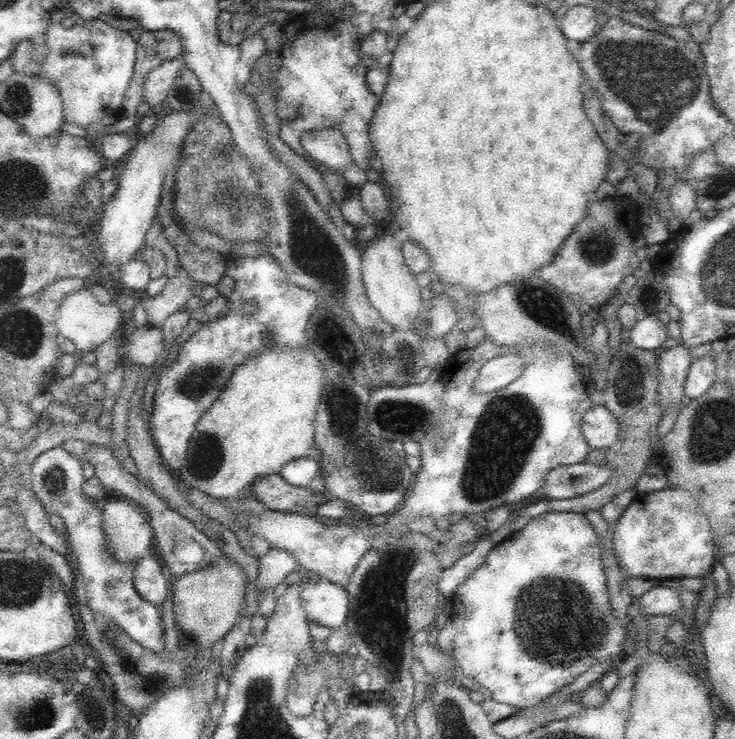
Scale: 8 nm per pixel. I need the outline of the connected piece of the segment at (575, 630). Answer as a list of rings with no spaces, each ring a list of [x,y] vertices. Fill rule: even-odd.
[[[546,512],[544,516],[530,520],[524,528],[518,532],[513,532],[507,539],[497,544],[488,554],[486,562],[462,582],[460,588],[456,590],[449,601],[452,604],[450,619],[452,622],[450,625],[455,630],[452,654],[458,668],[459,680],[471,686],[482,686],[492,693],[492,699],[496,702],[514,705],[519,709],[540,704],[541,701],[552,697],[562,688],[568,686],[580,674],[586,672],[590,666],[594,666],[596,662],[602,662],[602,660],[616,656],[622,650],[626,636],[632,632],[632,628],[628,624],[624,625],[624,621],[618,619],[610,607],[607,576],[601,563],[601,547],[598,543],[598,536],[596,536],[596,531],[592,528],[584,512]],[[514,634],[520,640],[512,640]]]

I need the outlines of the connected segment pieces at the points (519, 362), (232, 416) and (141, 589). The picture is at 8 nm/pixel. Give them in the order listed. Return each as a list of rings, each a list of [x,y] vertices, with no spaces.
[[[504,354],[486,361],[474,379],[474,389],[480,393],[510,389],[524,370],[523,362],[524,359],[517,354]]]
[[[308,346],[294,352],[282,352],[277,348],[244,360],[232,374],[230,384],[220,393],[218,400],[201,417],[195,427],[186,452],[184,464],[178,471],[180,481],[213,499],[232,500],[236,496],[253,494],[257,479],[270,474],[281,474],[284,466],[299,458],[322,458],[315,442],[315,422],[318,412],[318,396],[322,390],[322,364]]]
[[[153,556],[145,557],[132,563],[130,569],[134,588],[140,598],[160,609],[168,592],[168,586],[162,572],[163,567],[158,560]]]

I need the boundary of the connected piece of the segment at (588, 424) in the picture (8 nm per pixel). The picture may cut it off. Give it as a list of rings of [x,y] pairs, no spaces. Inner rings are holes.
[[[594,404],[583,416],[581,432],[591,449],[606,449],[619,436],[616,418],[601,404]]]

